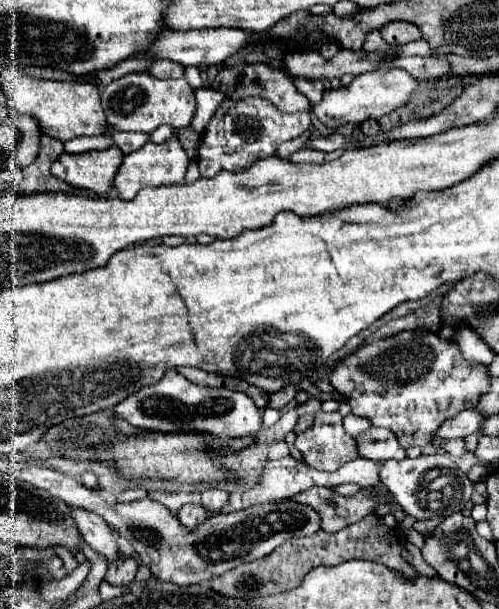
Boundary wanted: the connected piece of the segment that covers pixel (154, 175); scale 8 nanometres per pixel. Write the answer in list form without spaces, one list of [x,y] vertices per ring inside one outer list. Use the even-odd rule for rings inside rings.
[[[169,139],[161,145],[149,141],[139,151],[125,155],[125,159],[113,179],[113,191],[117,193],[119,199],[133,199],[137,195],[137,191],[141,191],[143,187],[163,187],[163,185],[183,183],[187,165],[189,165],[189,157],[177,139]]]

